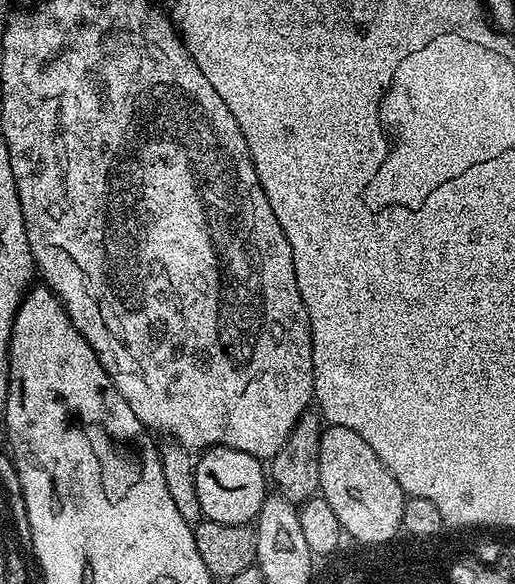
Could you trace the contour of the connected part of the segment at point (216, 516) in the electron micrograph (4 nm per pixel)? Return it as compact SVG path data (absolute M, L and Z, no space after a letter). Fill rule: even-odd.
M209 446L202 451L195 464L195 479L203 518L217 524L246 526L254 523L269 493L269 474L264 463L249 456L249 452L228 446Z

